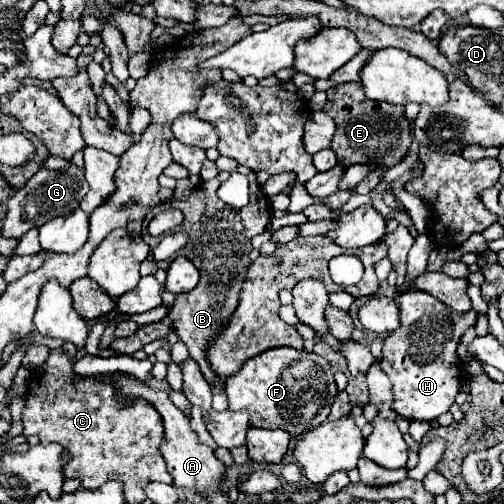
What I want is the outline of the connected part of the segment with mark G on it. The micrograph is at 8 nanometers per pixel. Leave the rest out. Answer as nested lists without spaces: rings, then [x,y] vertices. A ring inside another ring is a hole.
[[[70,164],[66,170],[38,170],[24,188],[16,190],[8,202],[8,214],[2,220],[2,236],[20,240],[28,230],[40,228],[48,220],[74,212],[80,200],[88,194],[90,186],[84,176],[84,168]]]

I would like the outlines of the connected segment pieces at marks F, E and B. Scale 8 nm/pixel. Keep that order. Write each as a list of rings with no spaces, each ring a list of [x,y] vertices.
[[[270,348],[254,358],[250,358],[240,372],[226,378],[226,394],[228,394],[228,408],[230,410],[248,410],[250,412],[250,424],[256,428],[268,428],[268,430],[286,430],[292,436],[300,436],[304,432],[310,432],[312,428],[320,426],[330,416],[330,406],[336,398],[336,384],[334,374],[330,370],[330,364],[326,358],[318,354],[310,354],[306,350],[294,350],[294,348]]]
[[[360,82],[338,84],[334,88],[328,88],[326,94],[328,102],[324,106],[324,112],[336,122],[336,134],[330,146],[338,154],[340,162],[344,162],[346,166],[358,162],[372,162],[390,168],[406,156],[412,138],[410,138],[410,122],[404,118],[404,108],[368,100],[364,96],[364,88]]]
[[[238,166],[240,174],[246,174],[250,180],[250,202],[244,208],[232,208],[226,202],[222,202],[216,196],[218,186],[228,180],[228,172],[218,172],[214,180],[200,182],[188,200],[178,202],[170,200],[166,204],[160,204],[156,210],[166,210],[166,208],[180,208],[184,212],[184,222],[178,226],[180,232],[188,236],[188,244],[178,250],[176,256],[188,258],[200,272],[200,282],[196,288],[188,294],[178,294],[174,306],[170,308],[168,316],[172,320],[172,326],[178,334],[178,338],[188,346],[190,356],[198,362],[204,378],[212,388],[216,388],[218,374],[212,370],[206,354],[208,346],[212,340],[224,332],[228,320],[232,318],[234,310],[238,308],[238,294],[246,282],[248,266],[250,266],[250,250],[252,250],[252,238],[256,234],[262,234],[266,226],[270,224],[272,218],[272,208],[268,204],[268,198],[264,196],[260,184],[256,182],[256,172],[252,172],[246,166]]]

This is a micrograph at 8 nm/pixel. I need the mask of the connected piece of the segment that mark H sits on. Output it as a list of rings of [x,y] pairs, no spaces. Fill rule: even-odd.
[[[410,288],[400,294],[400,328],[386,336],[382,370],[394,386],[394,410],[402,418],[428,420],[448,412],[460,392],[464,364],[458,358],[456,346],[462,334],[476,324],[476,312],[456,312],[428,292]]]

